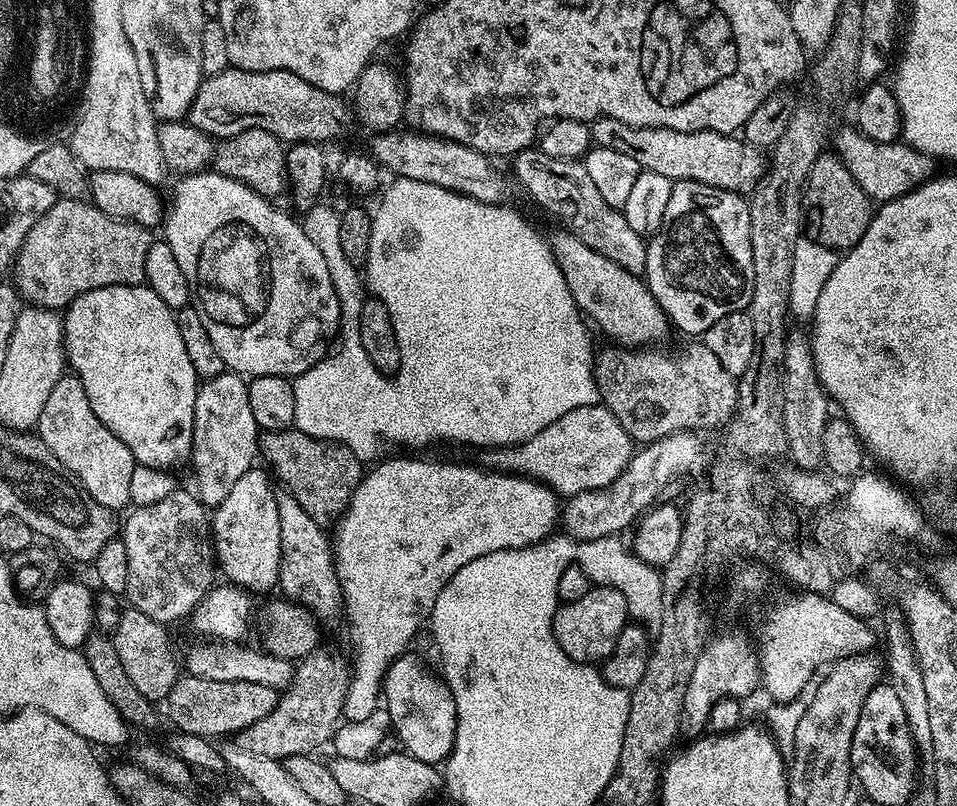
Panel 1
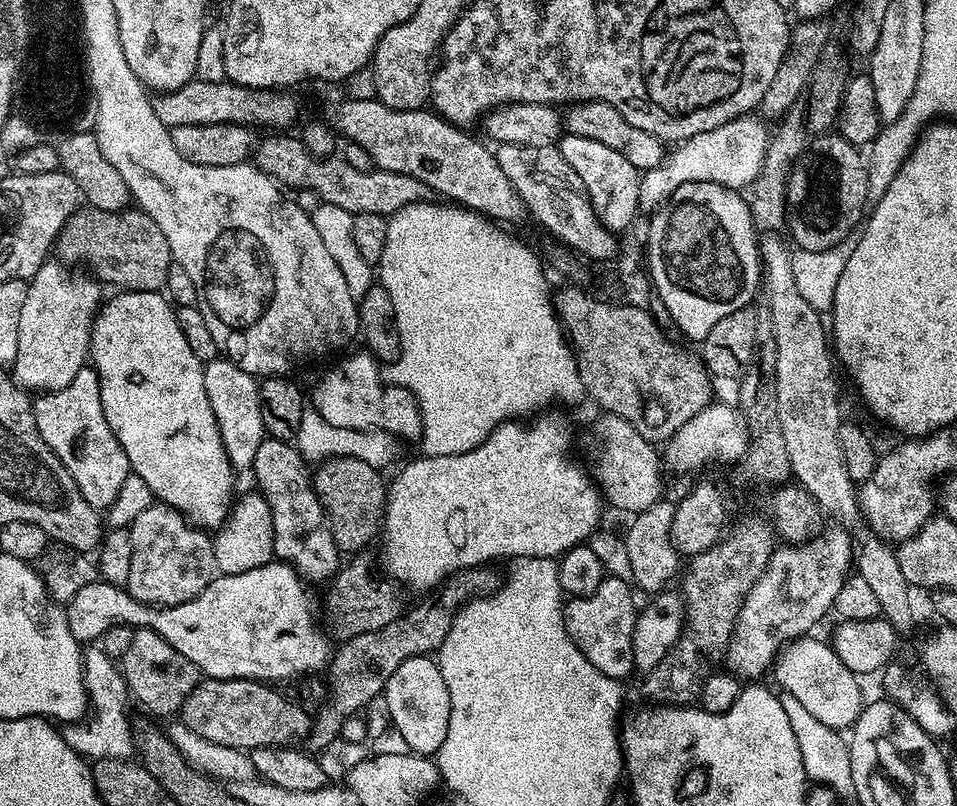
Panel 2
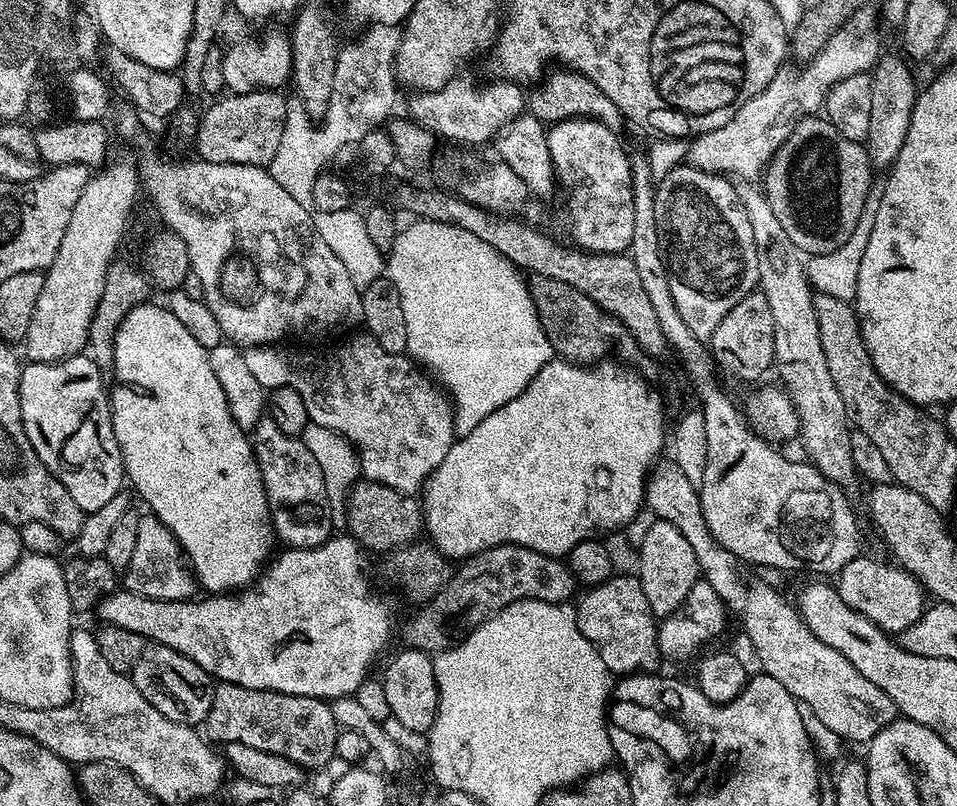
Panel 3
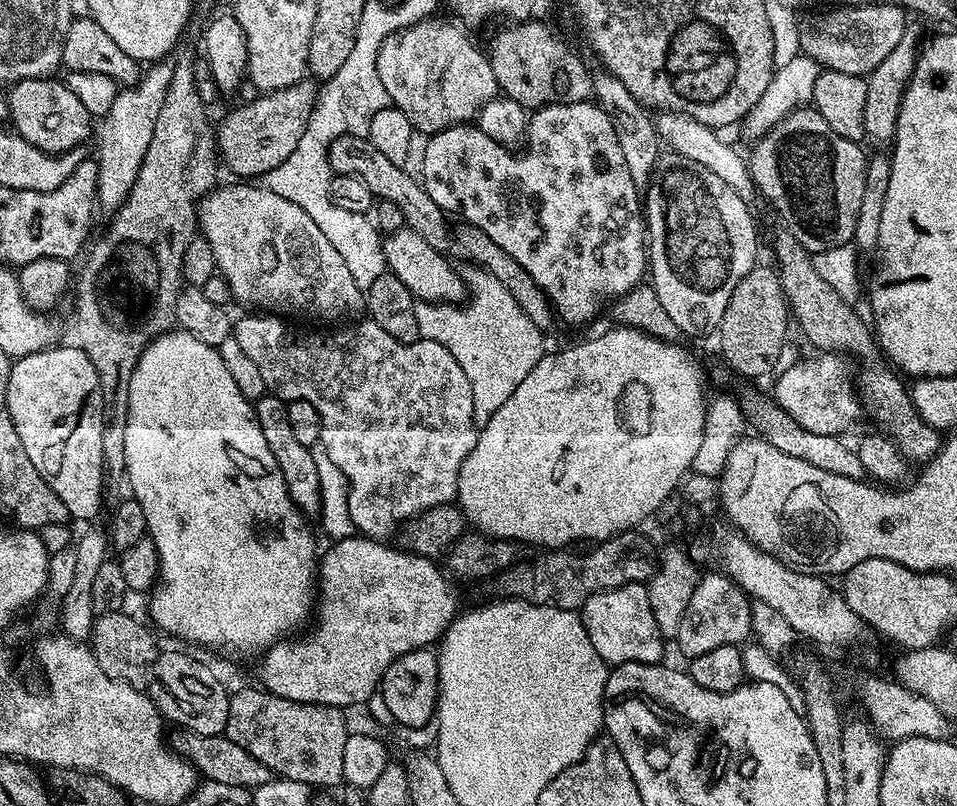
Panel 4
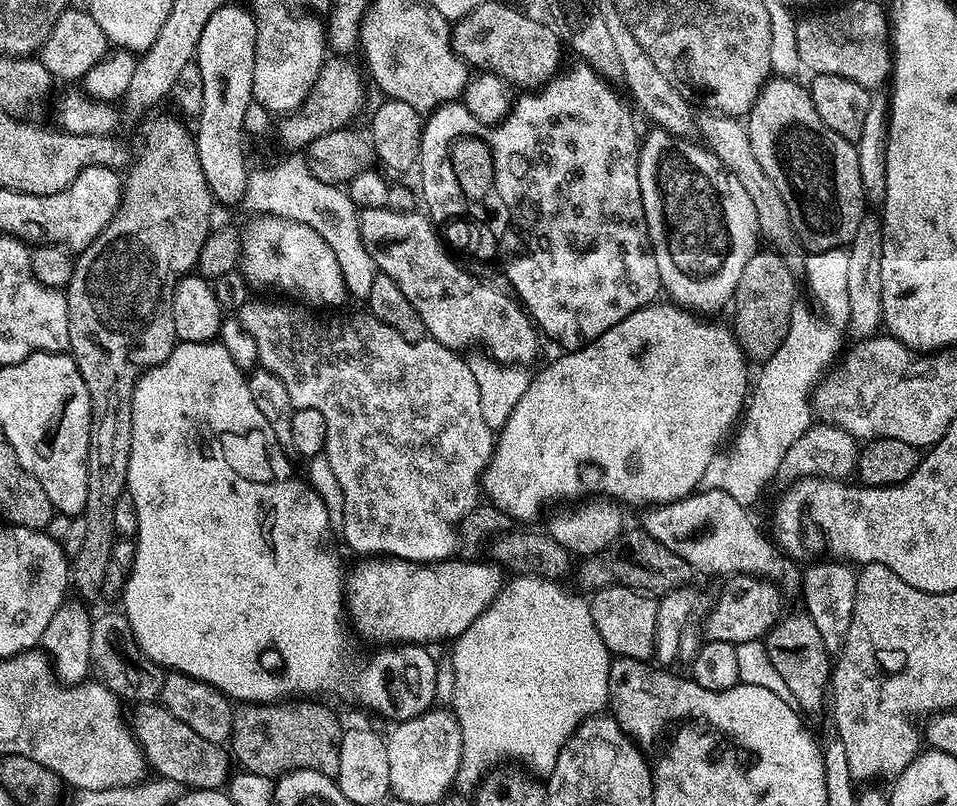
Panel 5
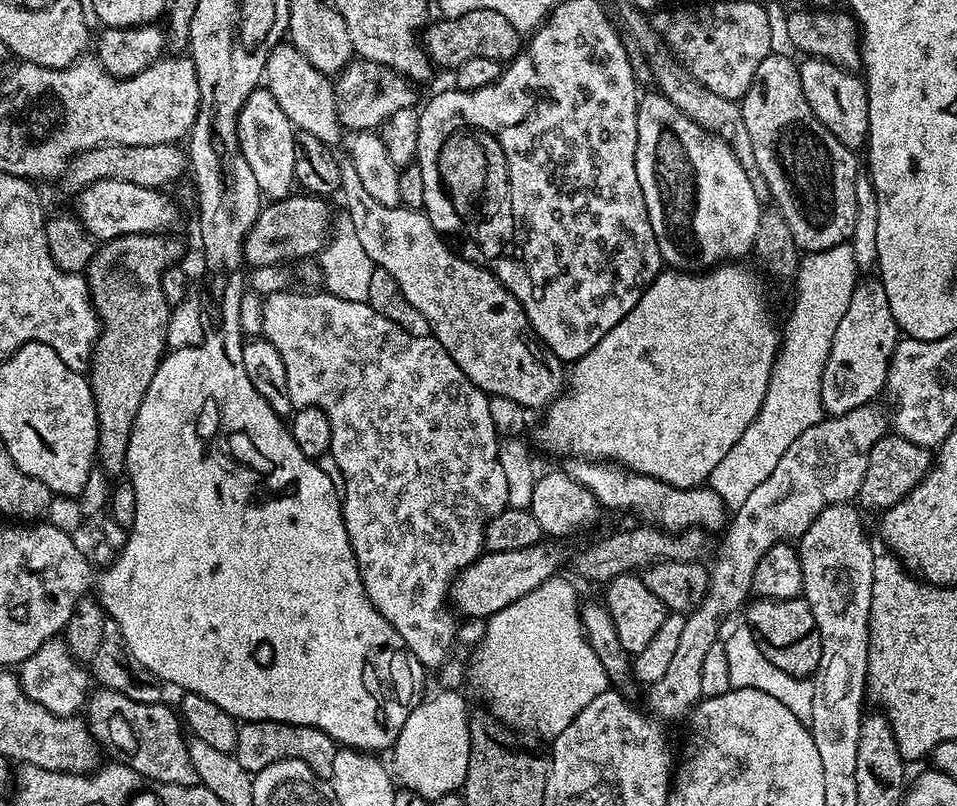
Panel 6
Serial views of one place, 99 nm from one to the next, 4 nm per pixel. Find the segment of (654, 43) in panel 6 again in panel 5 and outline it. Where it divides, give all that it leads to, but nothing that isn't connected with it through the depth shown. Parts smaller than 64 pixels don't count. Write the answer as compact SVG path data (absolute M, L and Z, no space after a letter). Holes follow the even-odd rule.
M704 110L701 113L701 116L697 115L694 120L698 136L700 132L699 139L703 141L709 152L713 152L720 159L721 166L730 174L734 174L734 178L738 178L738 182L746 190L746 194L750 194L750 203L754 206L759 239L769 249L773 249L783 256L786 266L792 272L803 273L806 259L805 249L790 222L790 210L786 210L786 202L782 198L782 194L778 194L778 189L775 188L774 182L770 182L766 170L762 170L762 166L758 166L758 158L754 158L754 146L750 146L747 123L735 116L725 116L723 112Z

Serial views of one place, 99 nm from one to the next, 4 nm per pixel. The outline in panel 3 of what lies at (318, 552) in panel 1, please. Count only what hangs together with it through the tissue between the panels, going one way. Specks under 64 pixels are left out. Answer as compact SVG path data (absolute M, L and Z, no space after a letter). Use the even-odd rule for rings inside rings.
M263 415L256 427L251 429L250 439L252 450L256 454L256 461L262 470L262 482L266 486L266 498L272 511L273 528L281 543L291 548L318 548L325 543L332 535L332 516L334 510L330 506L330 498L326 494L326 482L322 478L322 466L310 450L306 450L303 439L285 434L274 422L270 415Z

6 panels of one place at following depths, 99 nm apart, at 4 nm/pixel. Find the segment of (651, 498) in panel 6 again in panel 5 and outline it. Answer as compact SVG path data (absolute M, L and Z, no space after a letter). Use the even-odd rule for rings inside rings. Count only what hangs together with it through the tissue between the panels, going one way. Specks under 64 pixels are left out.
M696 490L690 496L683 496L681 500L655 505L645 512L648 513L644 516L643 531L666 546L667 550L684 558L697 573L709 572L712 576L719 572L726 574L725 576L758 576L785 589L792 588L795 584L797 587L801 583L802 572L797 561L785 556L767 535L764 537L752 521L752 516L748 513L751 511L745 505L734 502L734 498L730 498L730 494L722 490Z

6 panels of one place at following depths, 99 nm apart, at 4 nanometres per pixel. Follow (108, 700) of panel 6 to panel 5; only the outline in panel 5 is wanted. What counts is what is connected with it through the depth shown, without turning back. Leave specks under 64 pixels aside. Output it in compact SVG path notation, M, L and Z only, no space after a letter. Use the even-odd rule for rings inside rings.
M140 702L135 705L136 713L131 713L130 727L144 751L147 767L152 768L157 777L173 780L188 790L201 788L223 789L230 779L230 752L224 744L206 742L206 738L194 734L186 722L178 722L170 710L156 702Z

